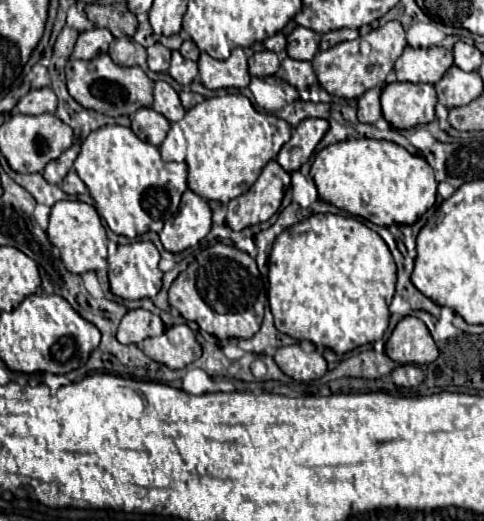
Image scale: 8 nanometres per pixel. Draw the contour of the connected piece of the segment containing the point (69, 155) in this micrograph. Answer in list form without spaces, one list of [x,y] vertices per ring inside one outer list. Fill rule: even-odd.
[[[73,144],[72,147],[70,147],[66,153],[62,153],[58,159],[50,161],[50,163],[46,165],[46,169],[44,169],[44,179],[46,179],[48,183],[58,185],[72,168],[79,152],[80,146]]]

